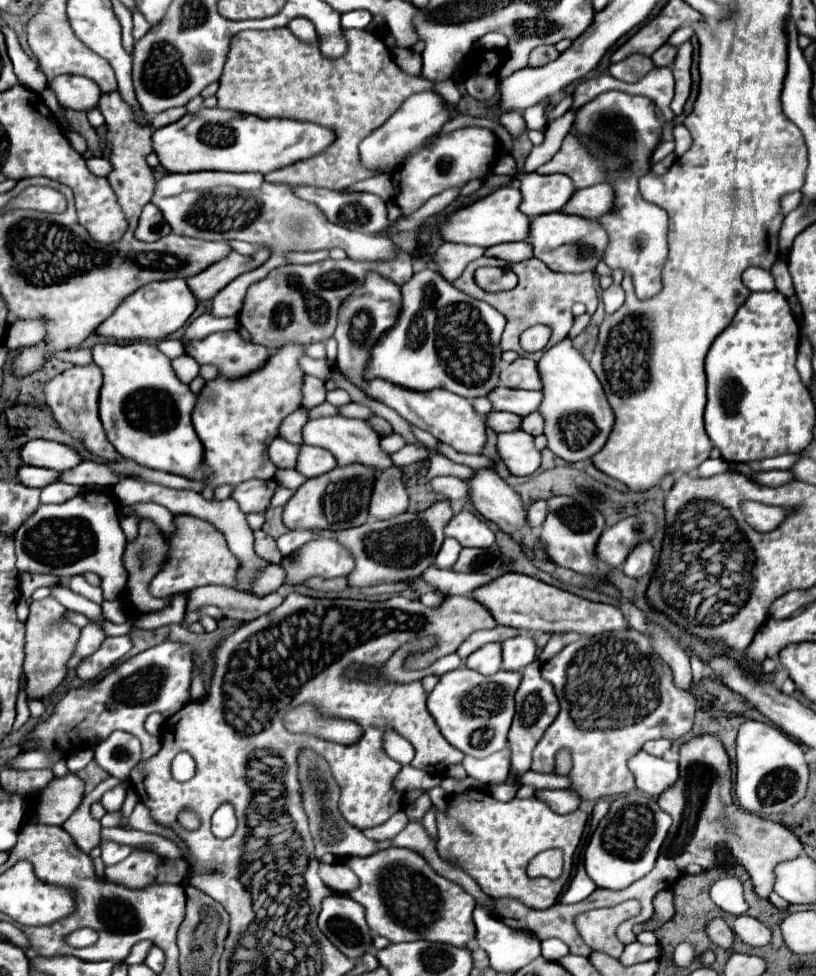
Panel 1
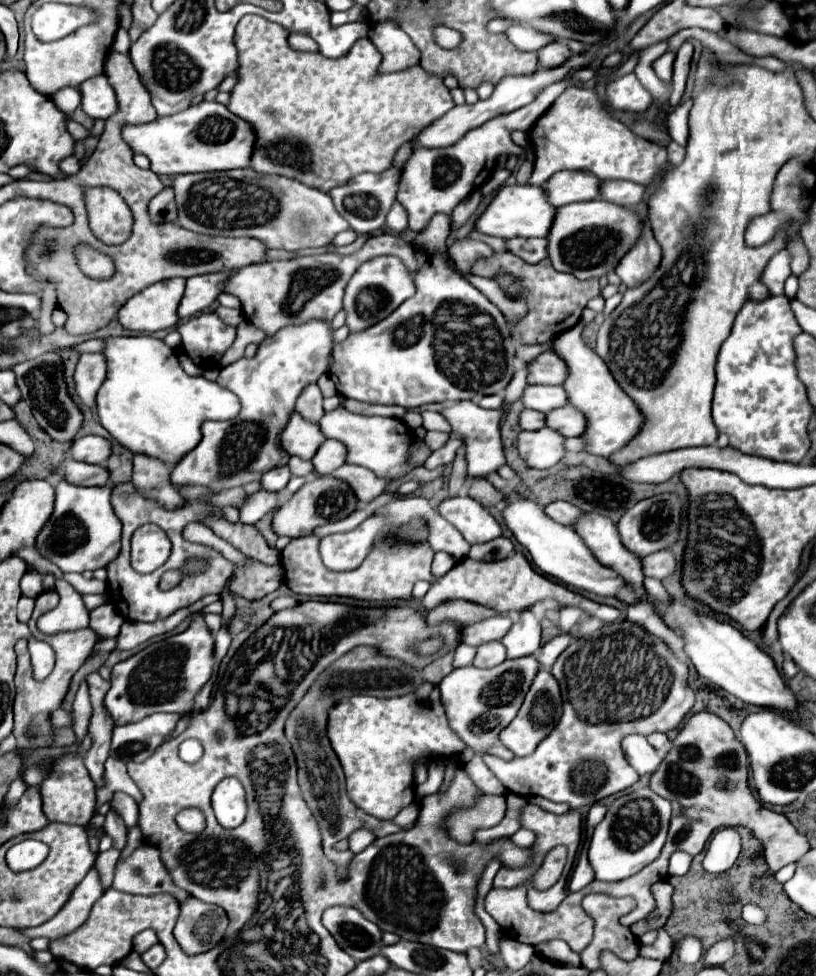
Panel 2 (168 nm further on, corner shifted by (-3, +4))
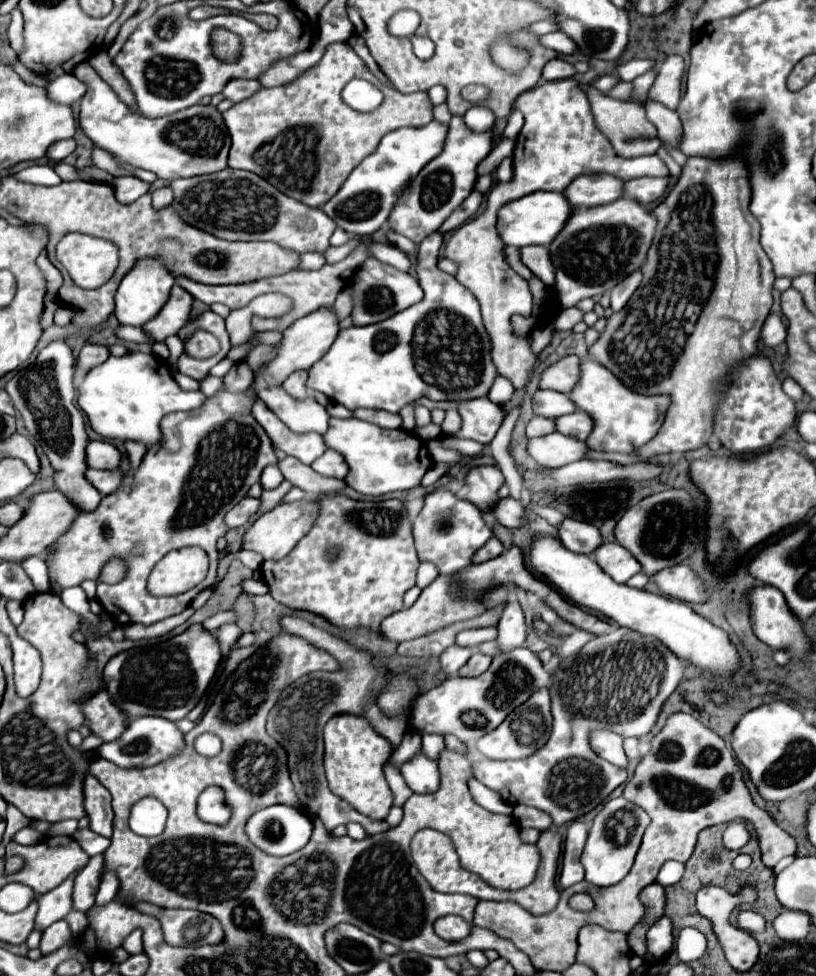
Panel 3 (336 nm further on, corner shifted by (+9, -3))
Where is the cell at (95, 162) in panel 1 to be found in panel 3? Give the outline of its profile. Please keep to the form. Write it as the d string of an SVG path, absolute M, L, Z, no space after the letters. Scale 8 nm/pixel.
M34 165L14 175L20 181L36 183L36 185L54 186L62 182L52 165Z

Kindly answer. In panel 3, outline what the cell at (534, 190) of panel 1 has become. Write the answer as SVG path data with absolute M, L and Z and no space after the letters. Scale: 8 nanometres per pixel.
M608 173L580 175L574 183L570 183L570 187L566 187L564 195L574 207L606 205L624 195L624 181Z

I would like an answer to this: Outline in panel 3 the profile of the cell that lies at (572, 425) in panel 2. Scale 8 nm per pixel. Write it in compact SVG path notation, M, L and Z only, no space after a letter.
M576 411L576 413L570 413L566 417L560 417L556 421L556 427L564 435L572 435L576 439L586 441L588 435L594 429L594 419L588 413L584 413L584 411Z

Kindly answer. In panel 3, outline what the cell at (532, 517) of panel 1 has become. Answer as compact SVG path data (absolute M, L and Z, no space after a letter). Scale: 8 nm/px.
M566 519L558 527L558 535L564 547L568 547L574 553L582 553L582 555L590 555L604 543L602 533L594 525L578 523L576 519Z

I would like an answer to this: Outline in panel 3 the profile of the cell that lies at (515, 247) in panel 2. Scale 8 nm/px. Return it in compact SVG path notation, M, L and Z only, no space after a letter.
M532 245L522 249L522 261L528 265L530 271L534 271L536 277L540 277L548 287L554 285L554 265L550 261L550 251L548 247L542 245Z

